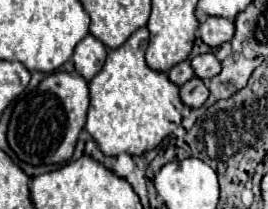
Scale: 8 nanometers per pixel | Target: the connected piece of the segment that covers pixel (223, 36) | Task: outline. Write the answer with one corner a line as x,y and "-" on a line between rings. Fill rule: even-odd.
206,16
200,24
200,38
212,48
222,46
224,42
230,42
234,32
236,32
234,20
228,20
222,16

